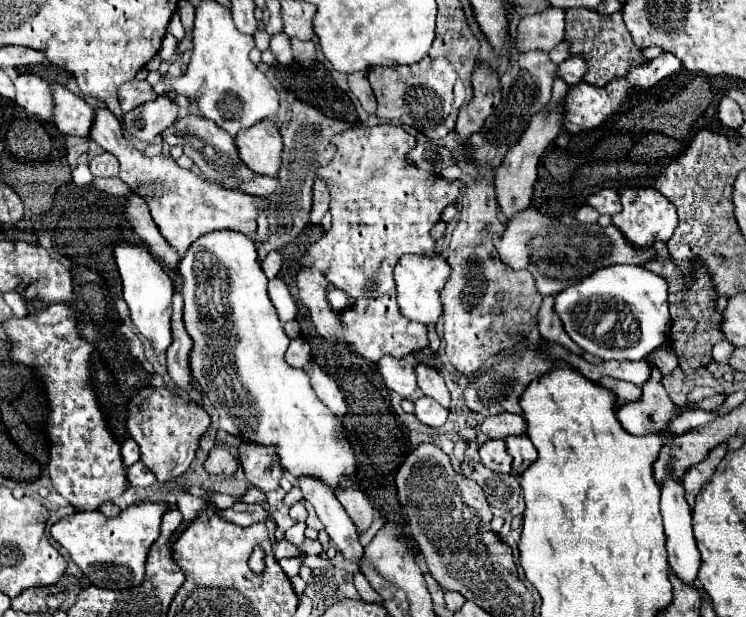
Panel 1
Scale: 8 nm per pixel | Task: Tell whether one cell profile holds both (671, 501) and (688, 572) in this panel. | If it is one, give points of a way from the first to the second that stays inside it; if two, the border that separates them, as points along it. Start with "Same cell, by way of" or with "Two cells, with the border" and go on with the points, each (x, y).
Same cell, by way of (679, 537)

